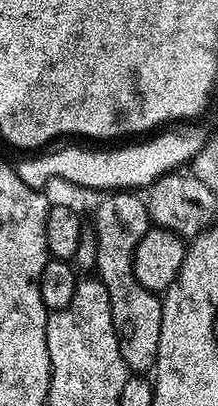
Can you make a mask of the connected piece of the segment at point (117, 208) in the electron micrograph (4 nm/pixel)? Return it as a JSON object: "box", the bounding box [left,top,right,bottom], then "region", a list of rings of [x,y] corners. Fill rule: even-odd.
{"box":[93,192,163,376],"region":[[[109,192],[93,214],[93,238],[97,241],[96,277],[111,296],[111,316],[119,340],[119,352],[134,375],[141,376],[157,365],[159,328],[163,324],[161,298],[135,280],[133,253],[151,228],[145,199],[137,192]]]}

